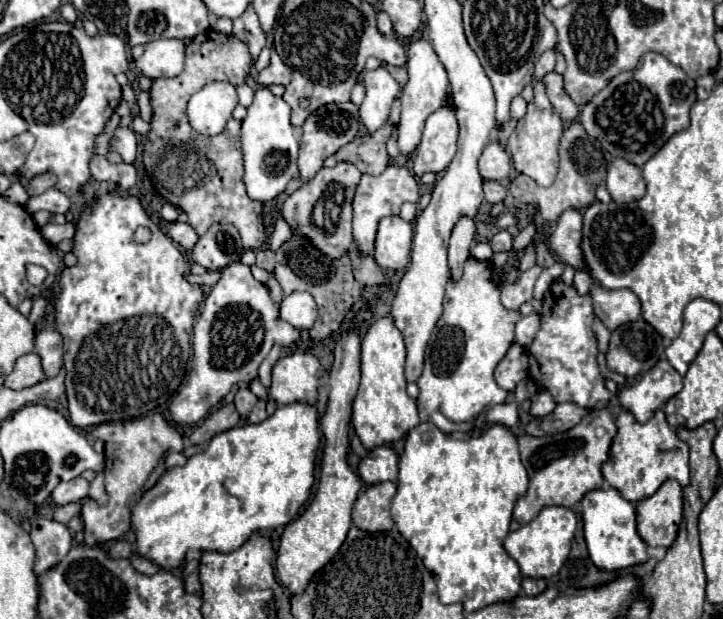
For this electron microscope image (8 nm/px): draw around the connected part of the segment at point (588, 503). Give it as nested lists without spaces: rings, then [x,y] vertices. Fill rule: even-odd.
[[[604,486],[598,490],[590,490],[580,500],[582,518],[584,518],[584,534],[592,562],[602,570],[620,570],[648,560],[646,544],[638,536],[636,530],[636,510],[634,506],[622,498],[620,490],[612,486]]]

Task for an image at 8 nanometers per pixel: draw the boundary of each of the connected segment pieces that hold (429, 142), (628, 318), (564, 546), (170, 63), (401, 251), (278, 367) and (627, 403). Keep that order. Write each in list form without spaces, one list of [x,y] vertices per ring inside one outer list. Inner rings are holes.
[[[442,106],[428,120],[422,134],[422,142],[416,148],[414,156],[414,174],[422,176],[424,172],[442,172],[456,154],[458,124],[454,108]]]
[[[594,284],[590,294],[594,302],[594,314],[610,332],[640,318],[640,300],[632,290],[602,290],[598,284]]]
[[[546,506],[532,522],[520,526],[516,532],[510,532],[504,540],[504,548],[520,566],[522,576],[550,578],[558,574],[558,570],[564,566],[570,554],[574,530],[576,530],[576,514],[572,508]]]
[[[154,40],[146,44],[144,54],[136,60],[138,72],[148,78],[172,78],[184,68],[184,44],[182,40]]]
[[[388,216],[380,220],[374,260],[382,270],[400,270],[410,262],[412,250],[412,224],[400,216]]]
[[[310,352],[286,354],[272,368],[272,386],[268,394],[282,406],[300,400],[316,402],[322,376],[324,368]]]
[[[660,360],[640,378],[638,384],[634,382],[620,392],[620,402],[636,416],[636,420],[646,422],[658,408],[662,408],[672,396],[676,396],[680,388],[682,376],[672,368],[668,360]]]

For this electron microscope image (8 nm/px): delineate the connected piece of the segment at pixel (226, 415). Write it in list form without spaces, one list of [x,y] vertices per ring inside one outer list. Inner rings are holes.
[[[232,404],[222,406],[222,408],[218,408],[216,412],[212,412],[212,414],[202,422],[202,426],[198,426],[198,428],[190,434],[190,442],[192,442],[192,444],[198,444],[198,446],[204,446],[204,442],[208,442],[214,434],[224,432],[224,430],[228,430],[228,428],[234,428],[238,422],[240,422],[240,416],[238,416],[236,408],[234,408]]]

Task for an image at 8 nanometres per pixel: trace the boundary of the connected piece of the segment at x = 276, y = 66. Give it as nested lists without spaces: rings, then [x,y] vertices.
[[[276,52],[272,54],[270,66],[264,68],[258,74],[258,84],[262,84],[262,86],[272,86],[272,84],[284,84],[284,86],[288,86],[290,80],[292,80],[292,70],[280,60],[280,56]]]

